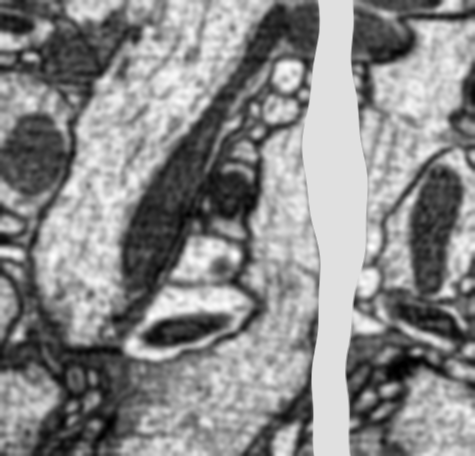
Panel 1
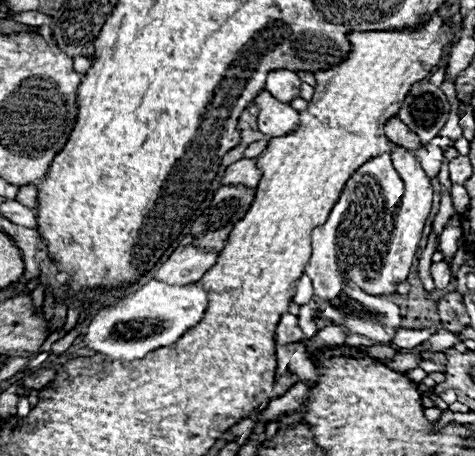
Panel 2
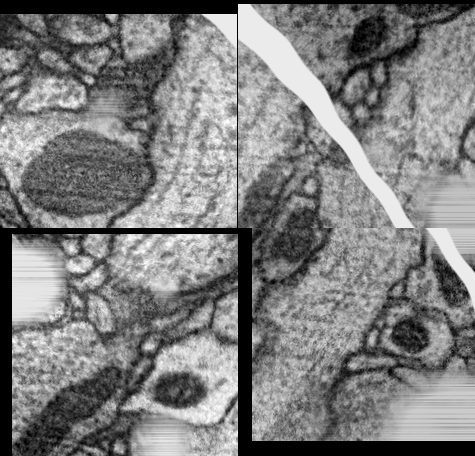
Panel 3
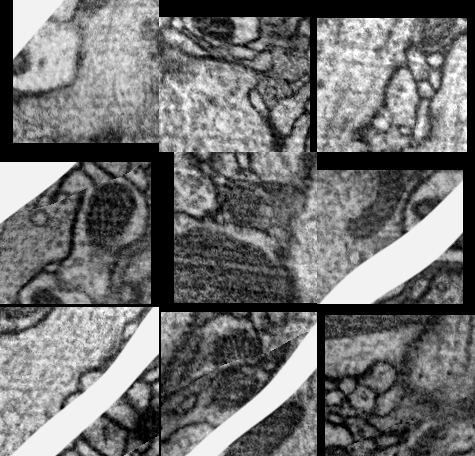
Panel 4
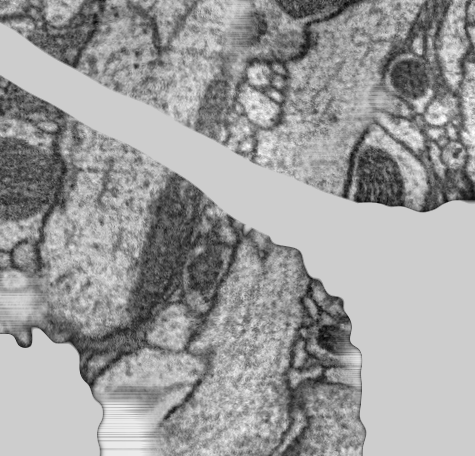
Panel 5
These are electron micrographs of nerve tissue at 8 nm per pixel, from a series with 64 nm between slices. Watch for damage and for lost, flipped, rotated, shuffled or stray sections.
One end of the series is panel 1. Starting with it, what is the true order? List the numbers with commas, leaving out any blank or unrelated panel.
1, 2, 5, 3, 4

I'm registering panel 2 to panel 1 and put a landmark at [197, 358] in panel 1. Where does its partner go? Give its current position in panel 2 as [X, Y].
[164, 356]

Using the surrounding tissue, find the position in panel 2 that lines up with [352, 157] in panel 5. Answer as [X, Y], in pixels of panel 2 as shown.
[348, 174]

